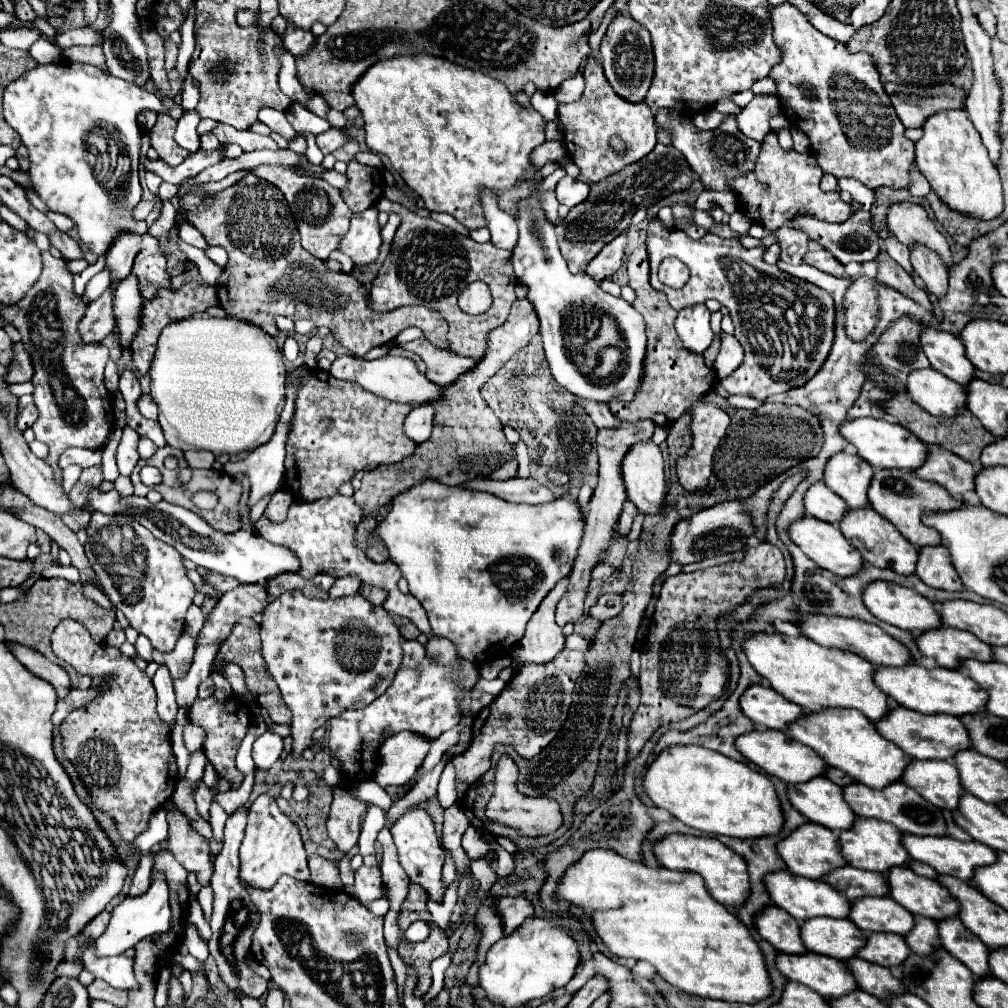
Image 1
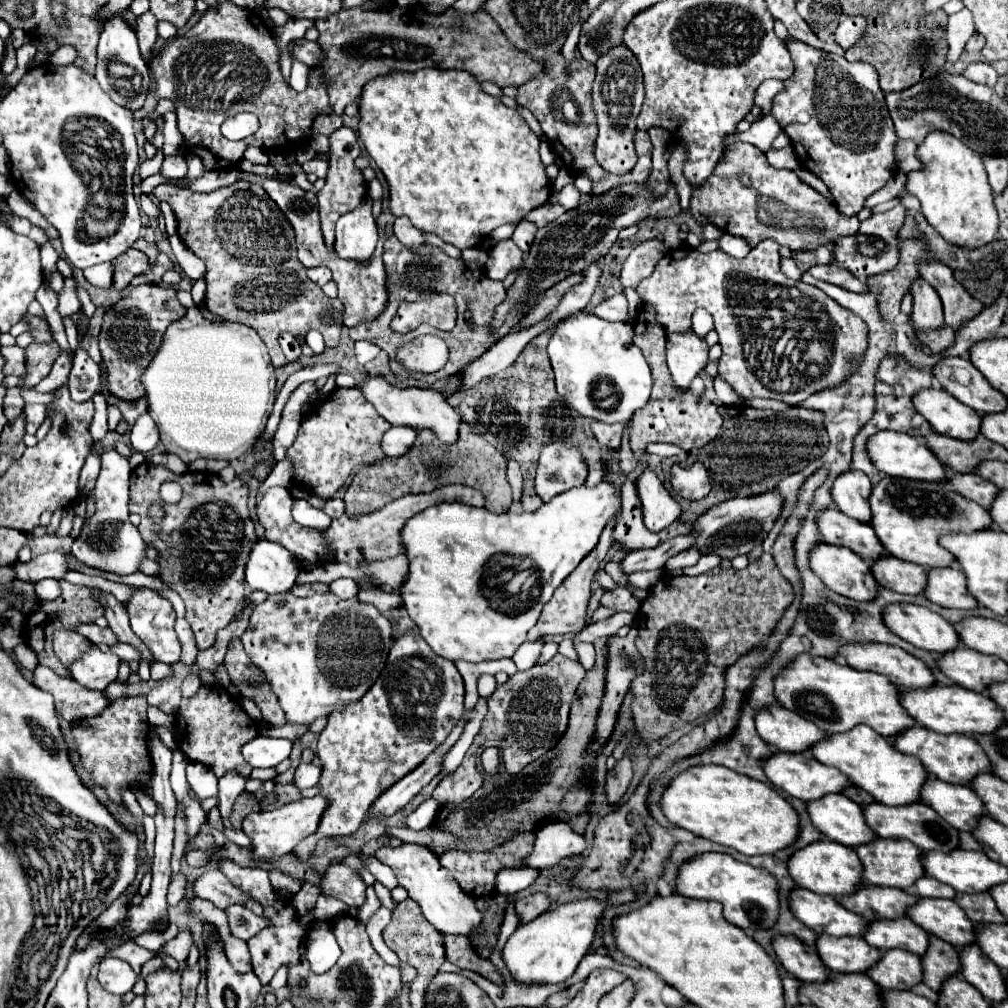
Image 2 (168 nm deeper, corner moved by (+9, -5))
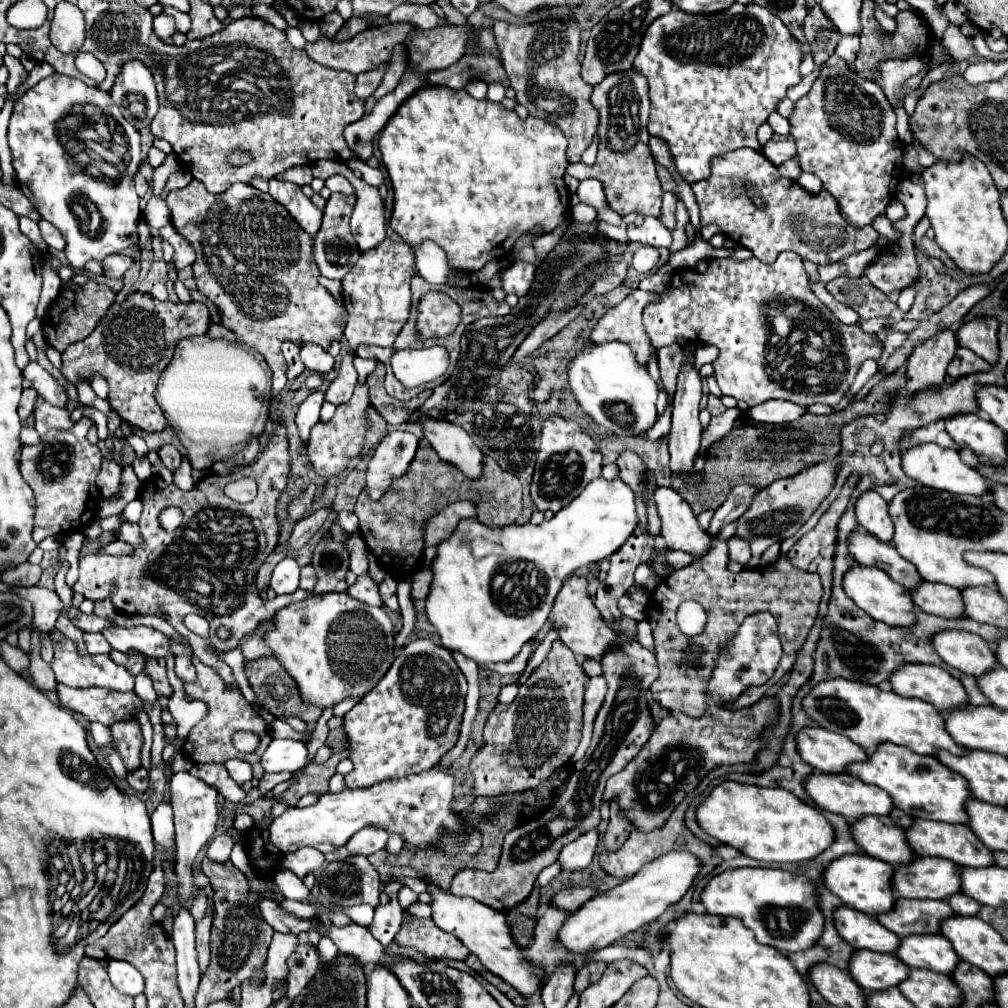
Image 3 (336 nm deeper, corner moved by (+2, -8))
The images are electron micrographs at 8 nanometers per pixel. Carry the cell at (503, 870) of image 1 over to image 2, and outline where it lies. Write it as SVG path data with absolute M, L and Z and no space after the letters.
M502 869L496 875L496 891L500 895L512 895L516 891L526 889L530 883L534 883L534 879L538 877L538 871L534 869Z

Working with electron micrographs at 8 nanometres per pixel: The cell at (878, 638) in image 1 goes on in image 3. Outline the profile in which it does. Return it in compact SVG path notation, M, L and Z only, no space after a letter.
M903 664L891 678L893 692L905 698L919 698L937 710L953 712L969 704L963 684L947 670L931 664Z

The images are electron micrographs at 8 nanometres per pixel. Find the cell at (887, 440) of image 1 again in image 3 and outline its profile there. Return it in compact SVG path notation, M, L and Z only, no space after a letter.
M923 444L923 446L909 448L903 454L903 470L905 470L907 476L917 480L919 484L935 488L935 490L947 490L947 492L953 492L953 494L973 494L973 496L983 496L983 494L991 492L989 482L979 474L977 468L967 466L959 458L957 450L941 448L937 444Z

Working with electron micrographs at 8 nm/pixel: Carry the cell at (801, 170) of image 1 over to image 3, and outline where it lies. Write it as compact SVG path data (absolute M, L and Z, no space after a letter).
M739 148L723 156L715 156L711 160L711 176L707 180L693 182L691 188L701 208L701 224L717 224L727 238L749 248L753 256L765 264L771 264L785 250L793 250L803 260L811 260L815 264L833 264L845 260L853 252L861 252L879 244L879 232L873 226L853 228L843 220L837 202L833 196L829 196L829 192L821 190L817 196L811 196L811 192L803 190L795 180L783 178L777 166L773 166L761 152L751 148Z

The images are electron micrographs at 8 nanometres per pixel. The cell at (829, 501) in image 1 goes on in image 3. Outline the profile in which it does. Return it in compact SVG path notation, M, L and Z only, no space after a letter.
M857 530L851 534L849 550L861 566L881 568L907 590L913 590L923 582L917 568L913 568L909 560L899 556L899 552L891 544L881 544L881 540L873 538L873 534L865 530Z

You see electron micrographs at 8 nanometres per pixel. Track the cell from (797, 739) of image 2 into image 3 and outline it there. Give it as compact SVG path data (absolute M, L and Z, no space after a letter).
M819 726L801 730L797 746L801 758L823 774L845 774L851 764L867 760L867 752L861 746Z

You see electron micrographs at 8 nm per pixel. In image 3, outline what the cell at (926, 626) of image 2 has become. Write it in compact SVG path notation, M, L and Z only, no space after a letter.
M939 632L933 638L937 654L953 668L975 678L997 668L997 658L989 642L971 632Z

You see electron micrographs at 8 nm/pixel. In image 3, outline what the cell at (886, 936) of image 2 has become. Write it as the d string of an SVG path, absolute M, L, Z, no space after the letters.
M923 934L923 936L907 936L901 940L901 948L897 956L909 968L925 968L937 974L951 974L957 964L959 956L953 952L949 940L941 934Z

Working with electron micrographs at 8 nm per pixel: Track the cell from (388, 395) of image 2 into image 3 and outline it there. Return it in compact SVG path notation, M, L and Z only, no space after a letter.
M421 420L421 426L425 428L425 438L441 460L455 466L469 480L481 478L483 452L473 444L461 426L441 424L439 420Z

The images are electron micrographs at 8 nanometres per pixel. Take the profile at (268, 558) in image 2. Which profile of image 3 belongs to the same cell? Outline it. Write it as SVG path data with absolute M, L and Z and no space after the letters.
M293 558L281 560L271 576L271 588L277 594L293 594L299 586L299 564Z

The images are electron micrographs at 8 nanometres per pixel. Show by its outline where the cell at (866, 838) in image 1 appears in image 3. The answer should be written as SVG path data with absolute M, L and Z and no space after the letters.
M917 858L909 866L895 866L893 890L901 898L945 900L961 892L959 866L941 858Z

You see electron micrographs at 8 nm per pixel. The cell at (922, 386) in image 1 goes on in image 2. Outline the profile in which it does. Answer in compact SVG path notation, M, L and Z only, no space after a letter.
M920 389L914 393L912 403L932 429L942 435L958 439L974 439L978 435L980 415L942 389Z

